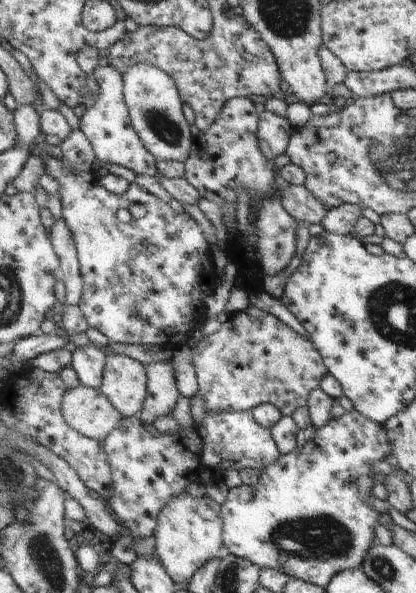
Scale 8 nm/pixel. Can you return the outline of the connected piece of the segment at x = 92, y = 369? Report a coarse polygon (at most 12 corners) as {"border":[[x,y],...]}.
{"border":[[76,346],[74,370],[82,386],[100,390],[108,354]]}

